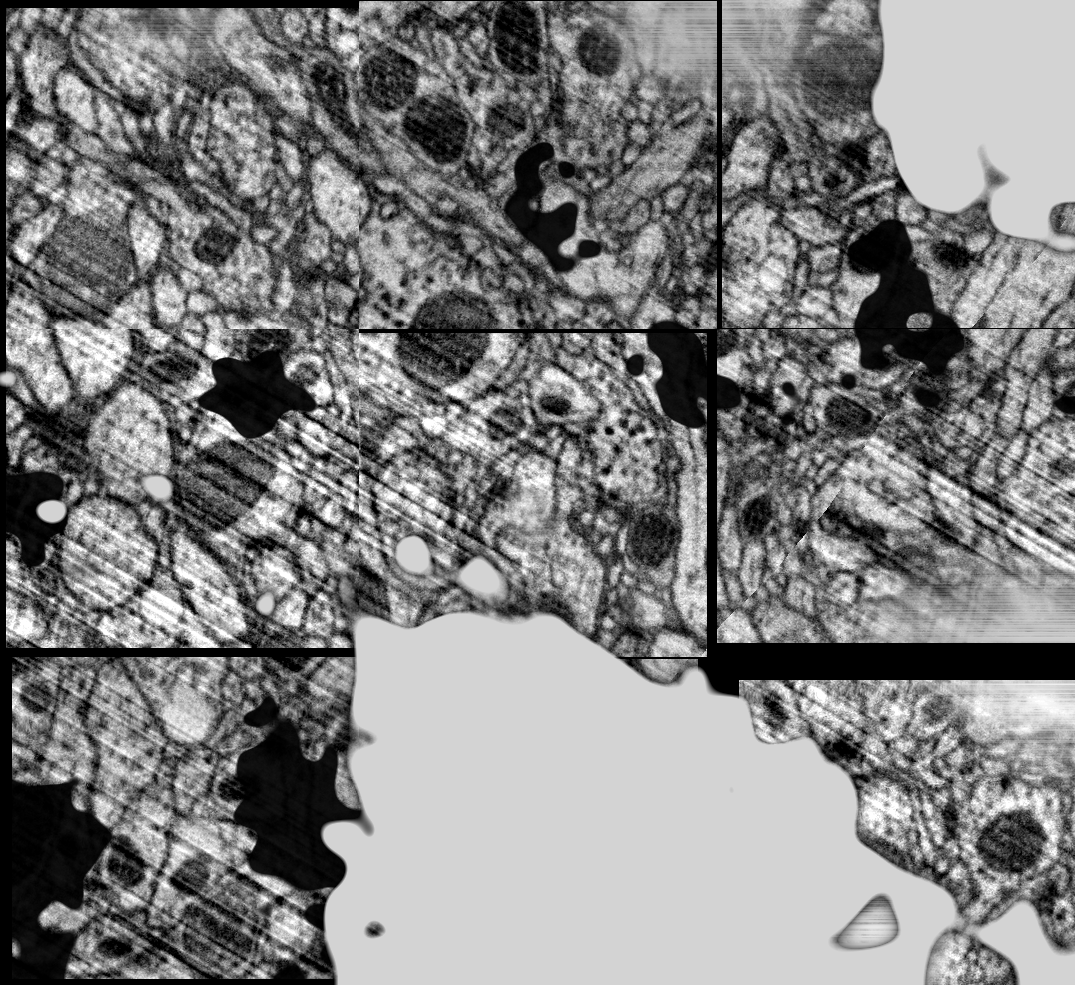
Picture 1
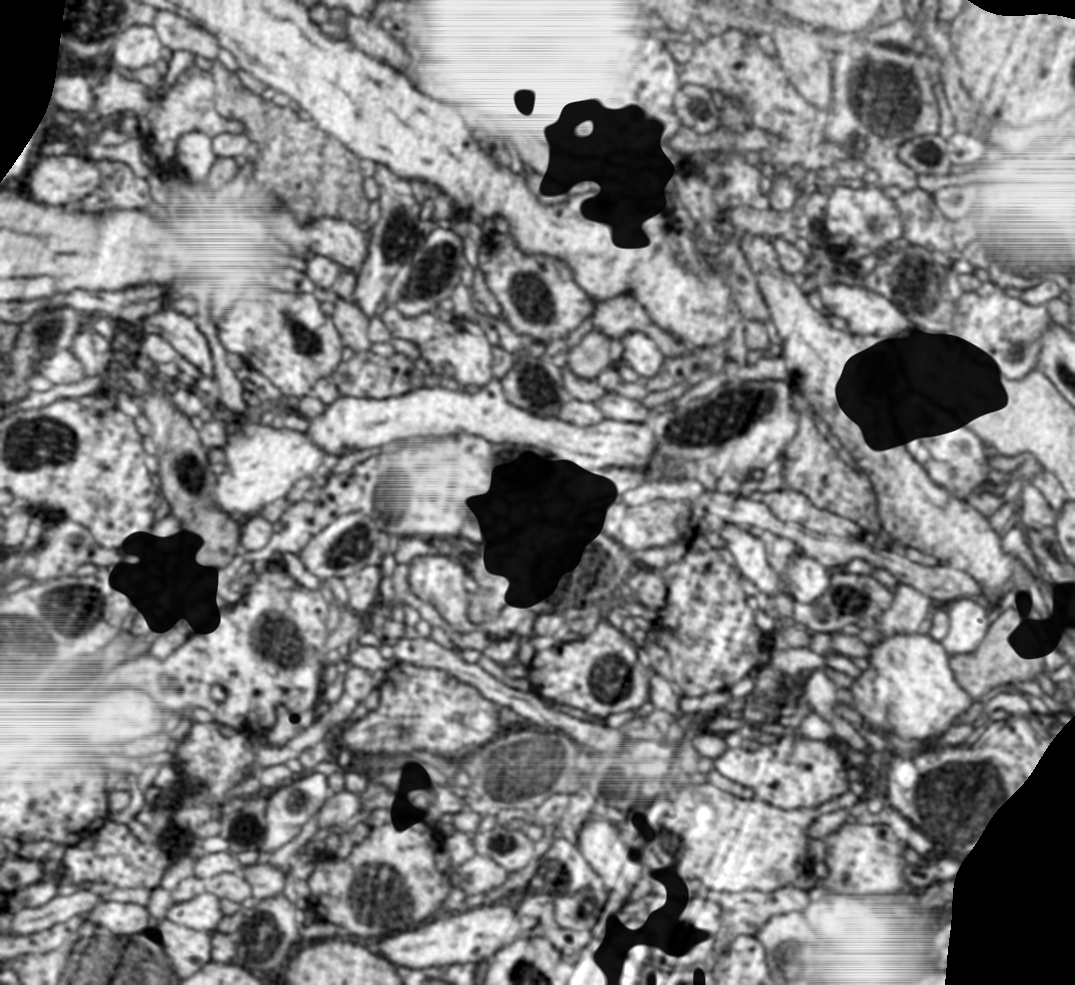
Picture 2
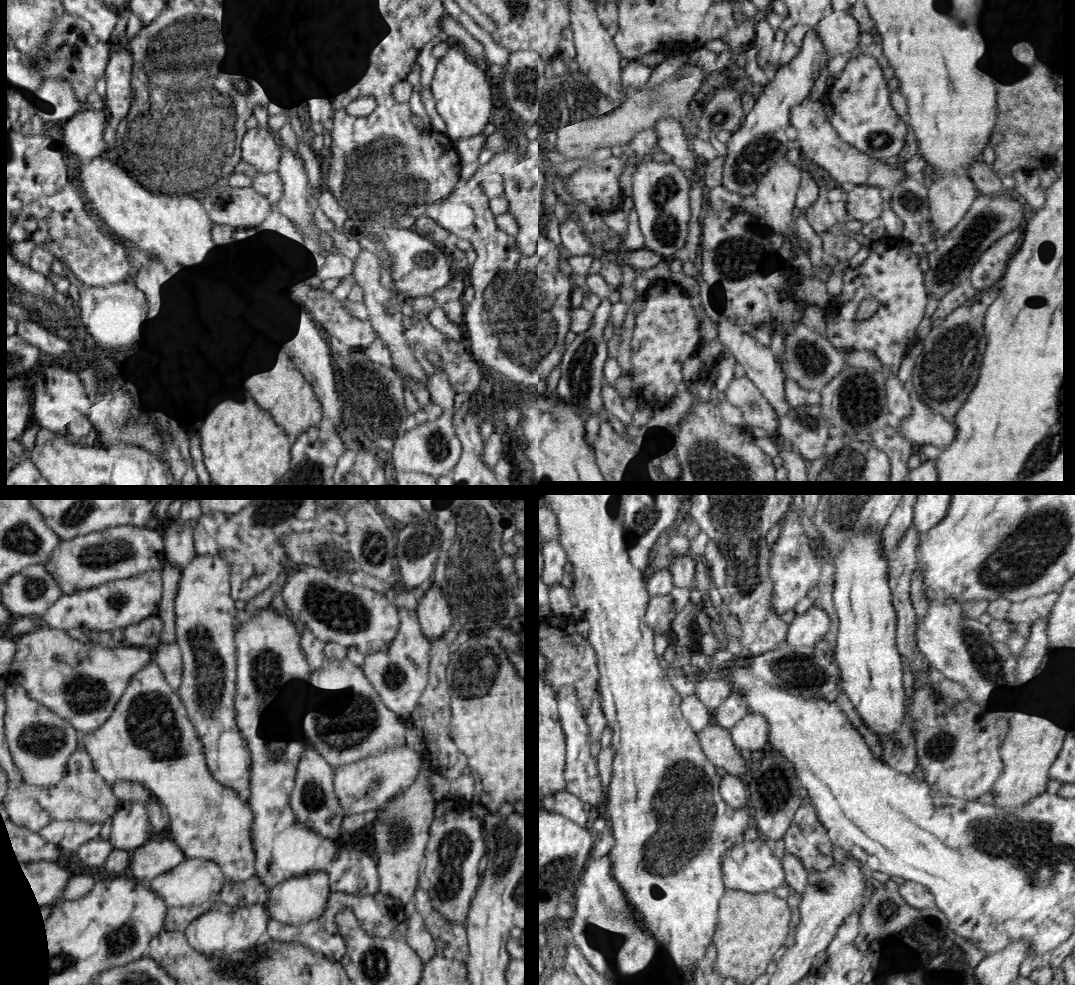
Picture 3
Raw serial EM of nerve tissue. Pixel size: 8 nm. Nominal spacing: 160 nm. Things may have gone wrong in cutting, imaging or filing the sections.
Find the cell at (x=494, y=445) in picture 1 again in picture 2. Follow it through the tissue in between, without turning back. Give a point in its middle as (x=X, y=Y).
(x=363, y=587)

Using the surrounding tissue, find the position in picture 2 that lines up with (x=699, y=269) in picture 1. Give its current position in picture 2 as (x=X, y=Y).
(x=257, y=380)

